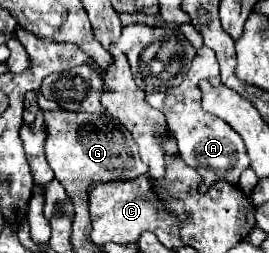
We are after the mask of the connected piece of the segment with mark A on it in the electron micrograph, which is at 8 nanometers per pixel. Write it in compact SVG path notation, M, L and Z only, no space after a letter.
M201 46L195 54L187 72L187 76L183 78L179 88L169 88L165 92L155 92L149 94L147 100L153 108L161 110L167 118L169 130L173 132L177 146L179 146L179 156L185 160L185 164L189 164L191 168L195 168L205 182L217 182L221 180L231 180L231 184L237 184L239 174L249 168L249 156L245 150L245 144L241 140L241 136L221 118L209 114L203 110L201 106L201 90L199 90L199 80L205 78L213 86L221 83L219 81L219 64L215 52L207 46Z

